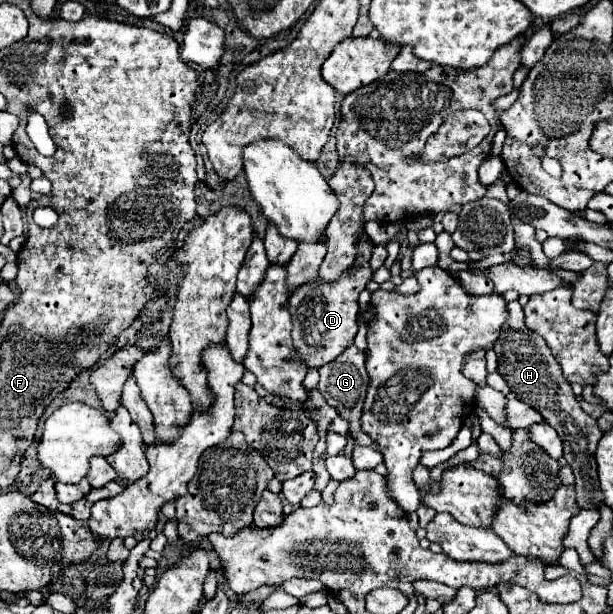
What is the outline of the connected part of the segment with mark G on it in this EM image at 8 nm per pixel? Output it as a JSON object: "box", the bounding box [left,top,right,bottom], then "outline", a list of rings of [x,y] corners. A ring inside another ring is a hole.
{"box":[318,344,374,446],"outline":[[[350,344],[336,360],[332,360],[330,364],[320,366],[320,382],[318,382],[318,390],[324,394],[326,402],[330,406],[334,406],[340,416],[344,416],[350,424],[350,436],[354,438],[356,444],[362,446],[374,446],[372,440],[368,440],[368,436],[364,436],[364,432],[360,432],[360,412],[362,412],[362,404],[364,404],[364,396],[366,396],[366,388],[368,388],[368,374],[364,368],[364,352],[358,350],[354,344]]]}

